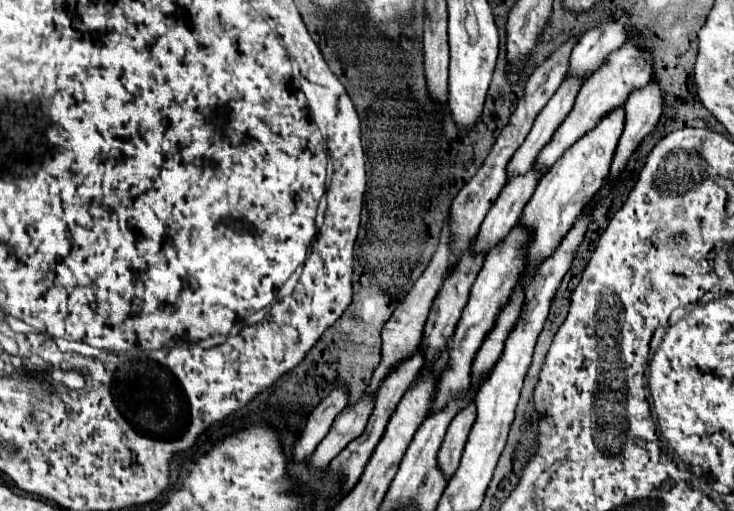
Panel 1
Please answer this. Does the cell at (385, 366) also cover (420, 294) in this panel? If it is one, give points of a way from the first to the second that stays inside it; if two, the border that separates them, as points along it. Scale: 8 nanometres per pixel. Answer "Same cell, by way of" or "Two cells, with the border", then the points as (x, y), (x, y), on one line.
Same cell, by way of (407, 330)

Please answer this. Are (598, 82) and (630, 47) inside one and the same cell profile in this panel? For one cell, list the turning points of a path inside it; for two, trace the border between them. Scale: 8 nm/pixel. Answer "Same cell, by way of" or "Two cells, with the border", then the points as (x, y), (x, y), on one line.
Same cell, by way of (616, 66)

